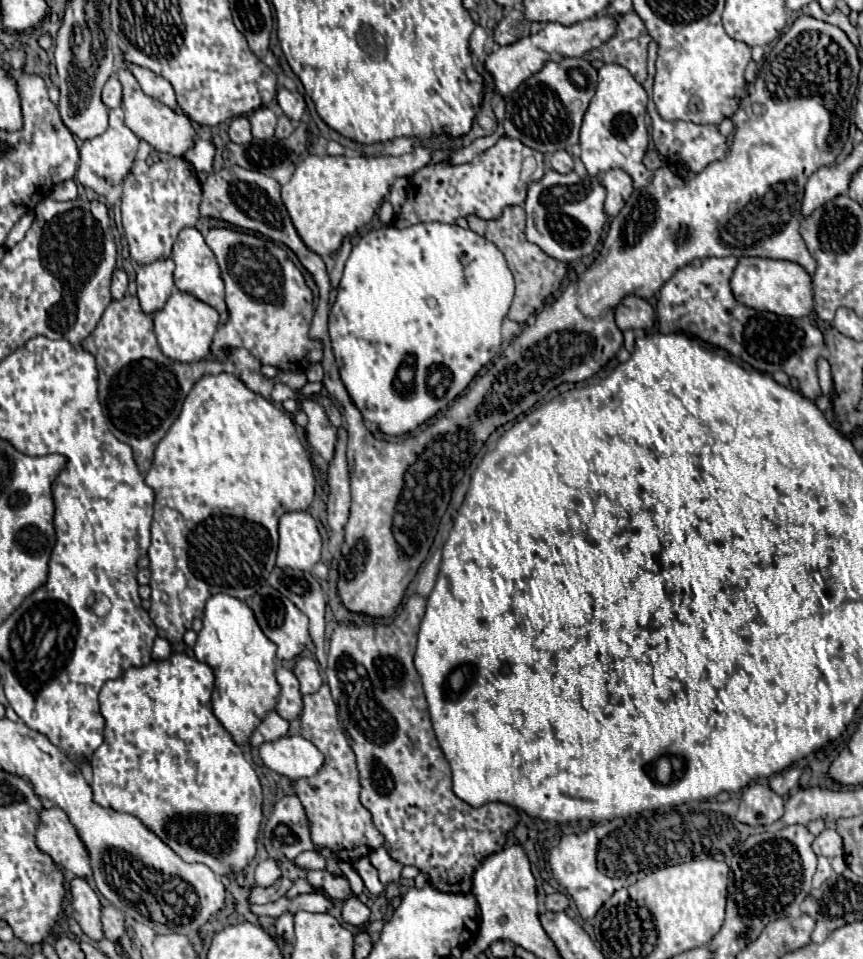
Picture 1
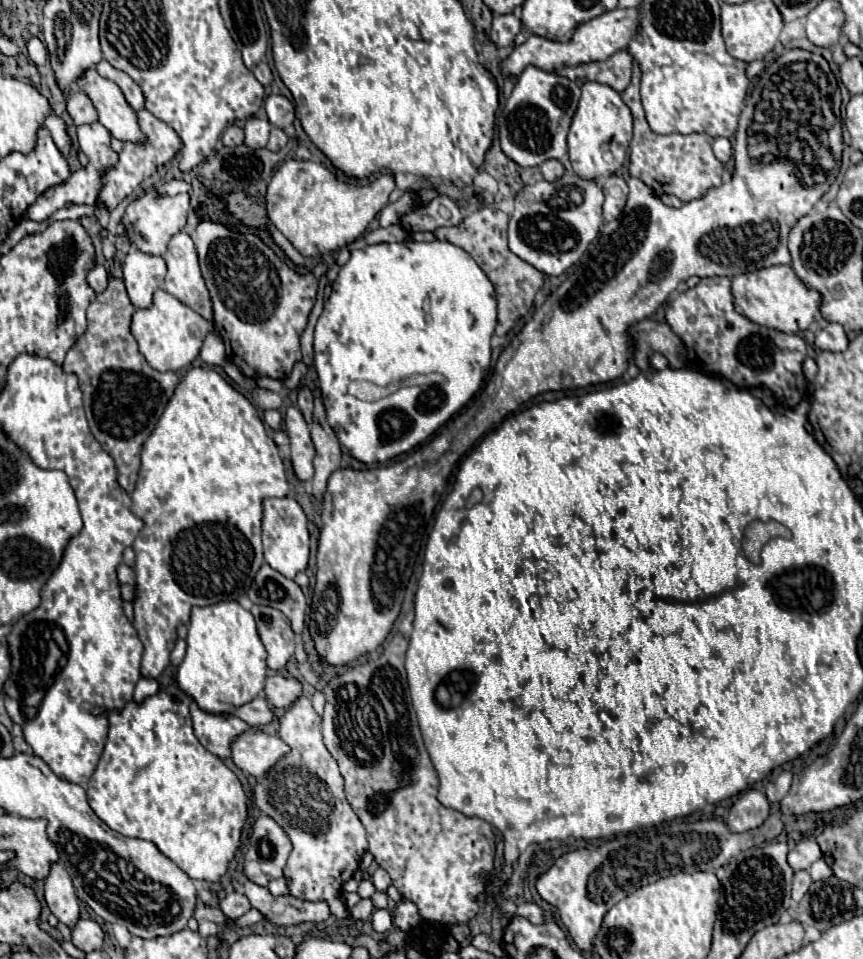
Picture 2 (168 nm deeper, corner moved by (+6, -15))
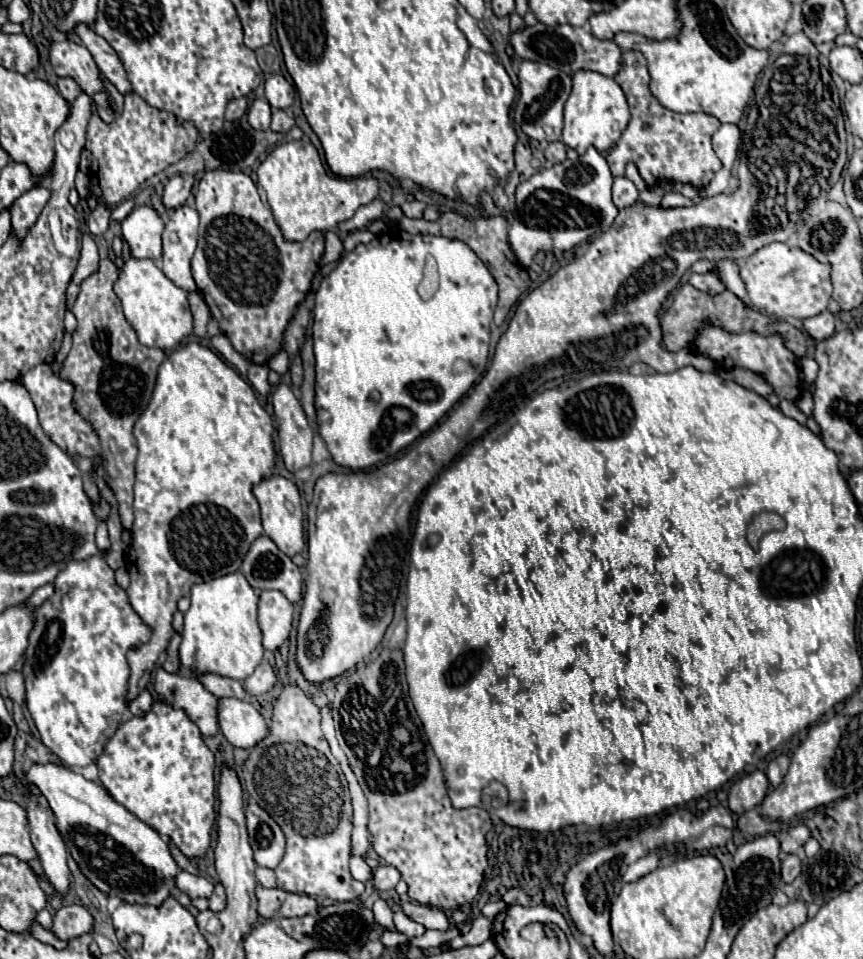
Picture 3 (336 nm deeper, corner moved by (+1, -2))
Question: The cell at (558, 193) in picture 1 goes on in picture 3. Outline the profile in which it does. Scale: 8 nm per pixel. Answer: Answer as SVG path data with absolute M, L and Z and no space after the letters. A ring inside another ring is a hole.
M593 146L577 160L567 158L519 184L515 194L517 210L509 226L509 246L519 258L519 264L529 268L529 260L537 250L571 250L593 234L607 230L619 212L611 200L611 186L613 176L607 160Z

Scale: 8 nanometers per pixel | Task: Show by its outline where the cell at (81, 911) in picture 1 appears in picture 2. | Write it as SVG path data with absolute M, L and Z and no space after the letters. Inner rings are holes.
M60 863L52 865L52 871L44 881L44 891L46 891L46 903L50 911L58 917L58 921L68 925L70 929L76 927L80 919L80 901L74 893L70 875L64 871Z

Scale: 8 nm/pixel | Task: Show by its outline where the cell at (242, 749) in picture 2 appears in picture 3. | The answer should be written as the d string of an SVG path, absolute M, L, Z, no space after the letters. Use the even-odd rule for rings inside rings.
M219 698L217 722L223 736L237 748L253 748L269 732L263 716L239 698Z

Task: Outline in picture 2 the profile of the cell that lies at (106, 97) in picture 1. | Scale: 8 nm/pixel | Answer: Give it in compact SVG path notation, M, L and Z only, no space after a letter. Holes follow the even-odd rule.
M70 89L68 93L68 113L74 119L76 125L84 125L84 123L94 123L96 121L96 107L92 107L92 101L88 99L88 95L84 95L80 89Z

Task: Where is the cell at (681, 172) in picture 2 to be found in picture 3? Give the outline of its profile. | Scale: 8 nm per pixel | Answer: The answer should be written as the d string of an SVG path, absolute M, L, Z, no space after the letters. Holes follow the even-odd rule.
M627 50L621 54L621 70L615 74L615 82L627 96L631 120L623 130L621 138L605 156L613 176L621 176L625 172L625 164L631 160L639 168L639 174L647 186L661 184L663 180L685 184L709 184L713 174L723 166L711 148L711 136L721 126L721 122L715 116L701 112L677 114L665 110L649 90L647 60L637 50Z

